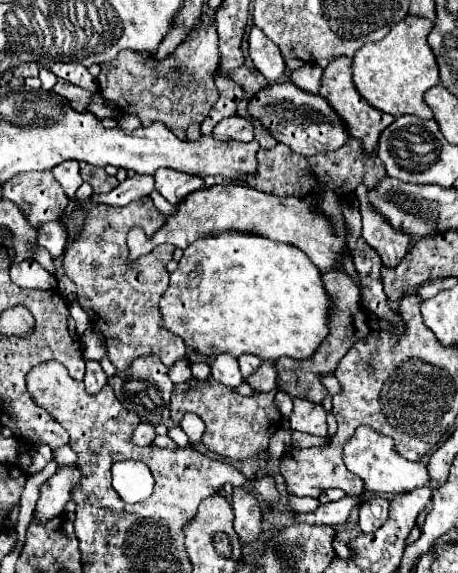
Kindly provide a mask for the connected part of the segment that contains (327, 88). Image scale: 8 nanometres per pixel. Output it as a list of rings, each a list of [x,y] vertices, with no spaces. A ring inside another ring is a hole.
[[[337,57],[337,59],[333,59],[329,63],[329,67],[323,73],[323,85],[321,85],[319,95],[325,97],[325,101],[329,101],[329,105],[333,107],[333,111],[339,113],[341,121],[345,121],[345,127],[349,129],[349,137],[359,139],[363,153],[371,155],[375,151],[375,147],[377,147],[381,131],[391,125],[393,117],[387,119],[385,113],[377,111],[375,107],[371,107],[367,101],[361,99],[361,95],[357,93],[353,81],[351,81],[351,59],[349,57]]]

